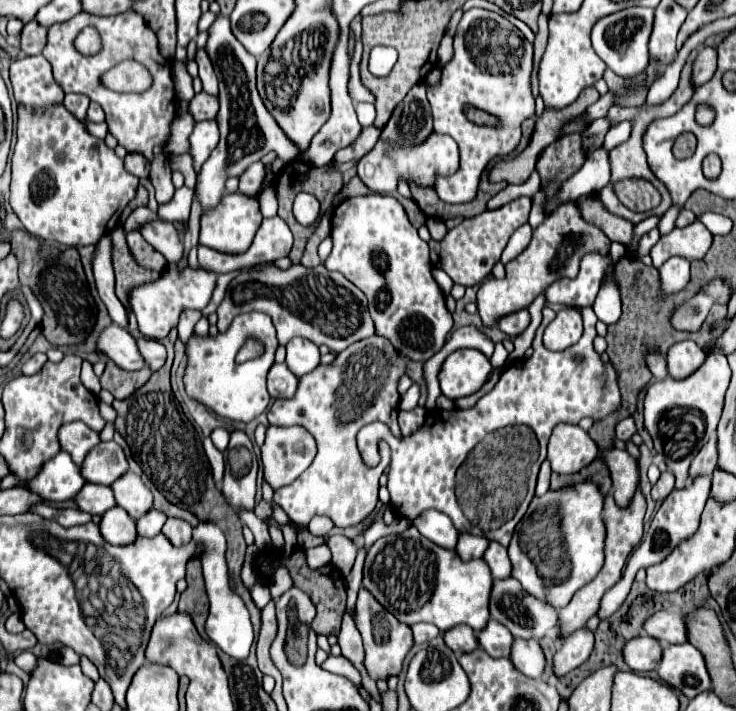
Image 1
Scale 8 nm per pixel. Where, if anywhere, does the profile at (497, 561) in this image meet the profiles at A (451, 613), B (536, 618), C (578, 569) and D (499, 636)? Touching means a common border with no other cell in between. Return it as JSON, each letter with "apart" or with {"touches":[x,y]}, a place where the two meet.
{"A":{"touches":[488,567]},"B":{"touches":[502,578]},"C":{"touches":[509,560]},"D":"apart"}

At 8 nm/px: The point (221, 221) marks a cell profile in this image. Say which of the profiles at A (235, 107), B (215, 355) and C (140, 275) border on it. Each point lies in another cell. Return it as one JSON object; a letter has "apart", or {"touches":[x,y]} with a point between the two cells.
{"A":{"touches":[216,204]},"B":"apart","C":"apart"}

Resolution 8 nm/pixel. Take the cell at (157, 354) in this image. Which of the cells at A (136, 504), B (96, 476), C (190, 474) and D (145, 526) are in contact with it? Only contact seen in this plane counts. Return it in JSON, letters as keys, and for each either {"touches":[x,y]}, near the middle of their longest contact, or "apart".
{"A":"apart","B":"apart","C":{"touches":[166,355]},"D":"apart"}

